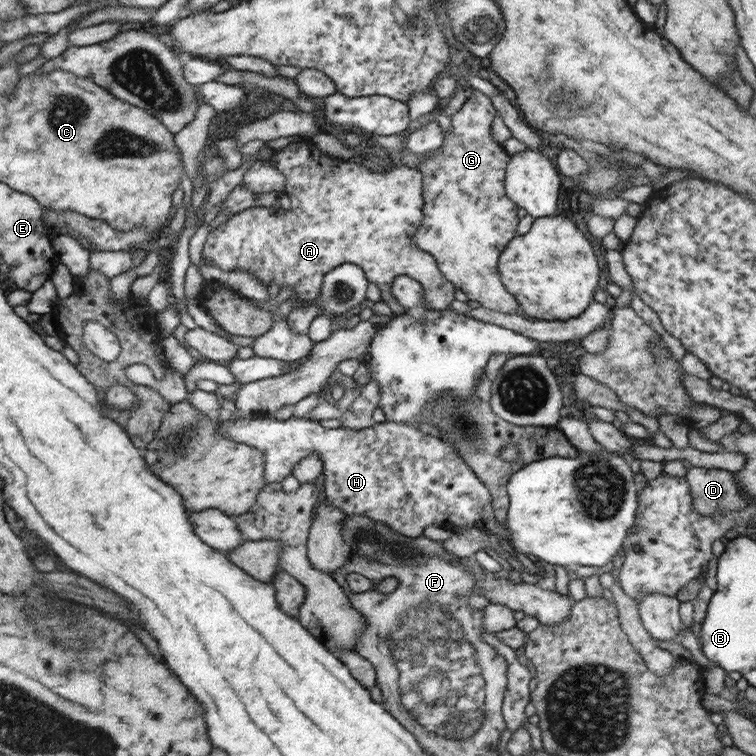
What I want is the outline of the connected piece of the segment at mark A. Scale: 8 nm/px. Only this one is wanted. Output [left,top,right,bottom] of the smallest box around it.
[204,139,456,316]

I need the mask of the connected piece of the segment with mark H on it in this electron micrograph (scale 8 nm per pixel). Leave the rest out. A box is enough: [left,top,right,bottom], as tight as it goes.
[218,416,491,537]

